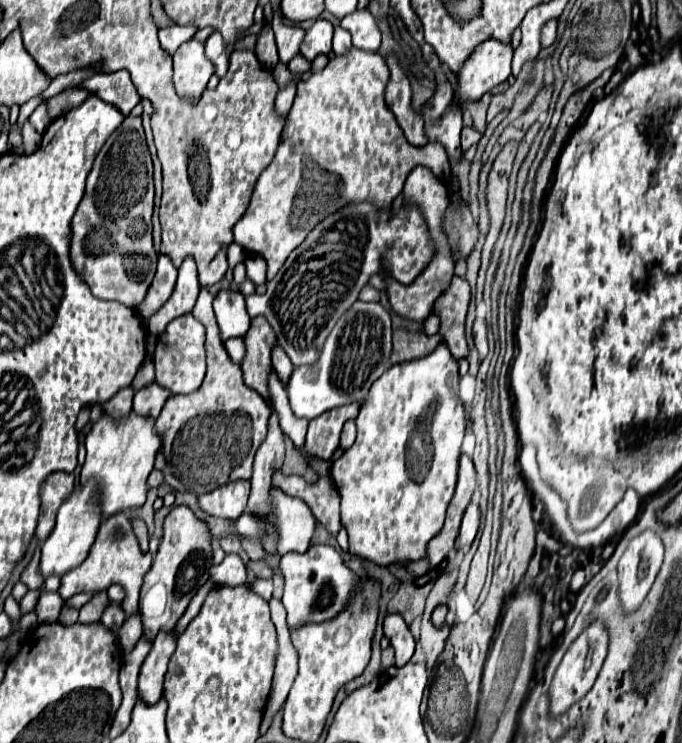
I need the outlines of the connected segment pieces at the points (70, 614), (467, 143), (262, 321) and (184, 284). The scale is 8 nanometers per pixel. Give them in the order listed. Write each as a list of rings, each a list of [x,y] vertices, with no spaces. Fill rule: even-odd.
[[[63,605],[63,609],[61,609],[57,621],[63,623],[63,625],[73,625],[73,623],[77,623],[77,617],[79,617],[79,611],[77,611],[75,607],[67,607],[67,605]]]
[[[465,127],[465,129],[461,131],[461,149],[467,151],[471,145],[477,145],[479,139],[481,139],[481,133],[479,133],[477,129],[473,129],[473,127]]]
[[[255,317],[251,319],[251,327],[245,335],[245,357],[241,361],[243,369],[243,383],[251,387],[253,391],[257,389],[259,395],[271,403],[269,395],[269,373],[271,373],[271,353],[277,343],[277,337],[267,323],[265,317]]]
[[[187,257],[187,261],[183,261],[179,269],[177,285],[169,301],[149,319],[149,331],[161,333],[173,319],[191,313],[197,301],[197,295],[199,295],[199,283],[197,283],[197,273],[195,273],[195,261]]]

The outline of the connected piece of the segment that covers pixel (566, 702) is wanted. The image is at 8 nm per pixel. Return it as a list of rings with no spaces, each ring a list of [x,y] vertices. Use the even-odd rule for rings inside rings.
[[[593,621],[575,641],[573,645],[569,647],[569,651],[565,653],[555,677],[553,677],[553,683],[551,683],[551,689],[549,689],[549,697],[551,697],[551,715],[557,717],[557,715],[563,715],[573,703],[577,703],[595,683],[597,679],[597,673],[605,661],[605,655],[607,655],[607,645],[609,645],[609,635],[607,635],[607,627],[603,621]]]

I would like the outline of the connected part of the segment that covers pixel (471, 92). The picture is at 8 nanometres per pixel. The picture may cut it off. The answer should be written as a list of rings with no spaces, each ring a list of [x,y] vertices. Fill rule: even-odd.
[[[485,41],[485,45],[475,49],[469,61],[465,61],[465,67],[459,73],[459,93],[455,95],[455,101],[481,99],[487,91],[507,81],[511,75],[511,59],[511,45]]]

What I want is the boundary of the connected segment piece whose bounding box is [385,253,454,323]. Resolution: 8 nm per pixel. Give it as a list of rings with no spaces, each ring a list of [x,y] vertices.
[[[437,253],[433,263],[411,285],[405,287],[393,279],[385,279],[393,311],[405,319],[423,323],[433,313],[435,301],[449,289],[453,275],[451,253]]]

